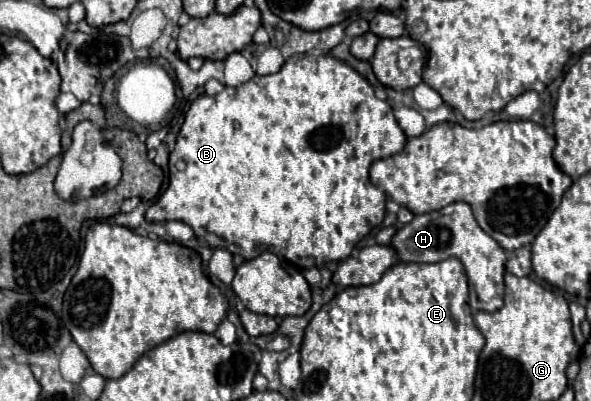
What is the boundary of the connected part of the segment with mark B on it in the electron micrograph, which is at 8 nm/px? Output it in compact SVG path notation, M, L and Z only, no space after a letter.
M323 54L323 56L303 56L299 60L287 60L283 64L283 68L277 74L269 74L269 76L253 76L249 82L237 86L237 88L229 88L225 86L223 92L219 92L217 96L209 96L209 94L201 94L189 108L185 122L181 126L181 132L177 136L177 144L175 150L169 156L169 188L165 190L165 194L161 194L147 210L145 220L147 222L169 222L169 220L181 220L185 224L189 224L195 232L197 238L205 238L207 244L211 248L225 248L231 254L239 254L245 260L251 260L255 256L259 256L261 252L269 250L275 252L279 258L293 262L297 268L307 270L307 268L321 268L327 262L335 262L335 260L345 260L351 250L355 248L355 244L369 234L375 226L379 226L383 222L385 216L385 192L379 190L377 186L371 184L369 180L369 166L373 160L385 158L385 156L393 156L395 152L401 152L405 148L407 136L401 130L401 126L395 120L393 108L385 102L379 100L373 92L373 88L369 86L369 82L351 66L347 66L345 62Z

